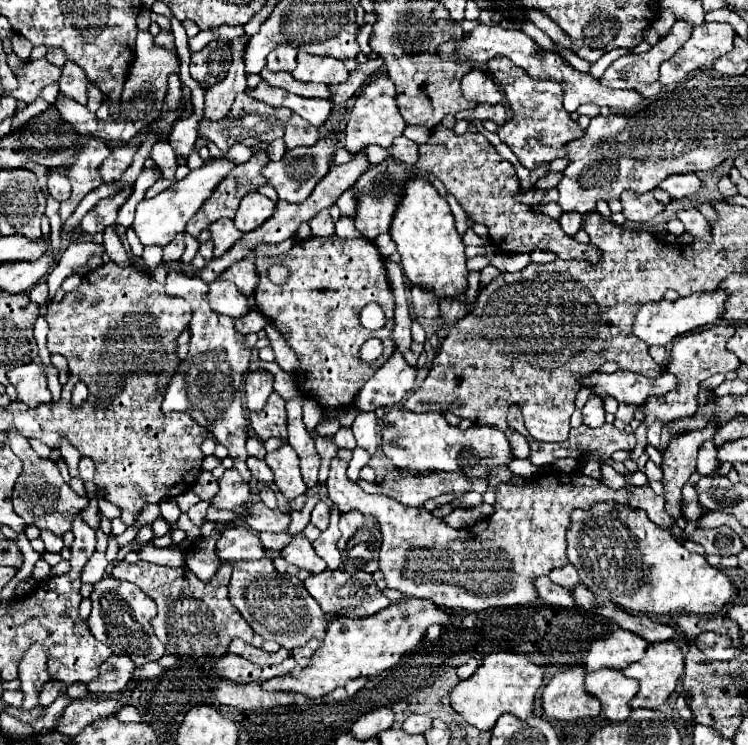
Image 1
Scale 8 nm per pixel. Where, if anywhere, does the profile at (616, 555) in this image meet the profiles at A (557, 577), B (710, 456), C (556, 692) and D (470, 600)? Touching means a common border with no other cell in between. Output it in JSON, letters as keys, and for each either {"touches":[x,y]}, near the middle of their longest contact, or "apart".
{"A":{"touches":[576,571]},"B":"apart","C":"apart","D":{"touches":[608,500]}}

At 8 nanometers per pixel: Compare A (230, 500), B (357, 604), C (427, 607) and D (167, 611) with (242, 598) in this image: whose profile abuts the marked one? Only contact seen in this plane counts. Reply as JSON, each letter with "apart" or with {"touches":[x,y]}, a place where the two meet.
{"A":"apart","B":{"touches":[313,598]},"C":{"touches":[325,630]},"D":{"touches":[232,603]}}

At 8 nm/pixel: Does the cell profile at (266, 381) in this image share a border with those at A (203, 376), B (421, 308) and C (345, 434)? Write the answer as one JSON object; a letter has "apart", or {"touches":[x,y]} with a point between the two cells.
{"A":{"touches":[242,390]},"B":"apart","C":"apart"}

